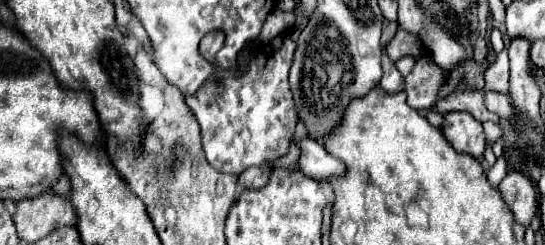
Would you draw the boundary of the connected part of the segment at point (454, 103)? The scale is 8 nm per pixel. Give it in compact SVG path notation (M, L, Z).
M457 90L455 94L451 94L447 100L439 100L435 104L435 108L445 114L445 112L451 112L451 110L465 110L469 112L475 120L479 122L485 122L485 120L491 120L491 122L499 122L499 116L495 116L493 112L489 112L483 104L483 92L475 92L475 90Z

